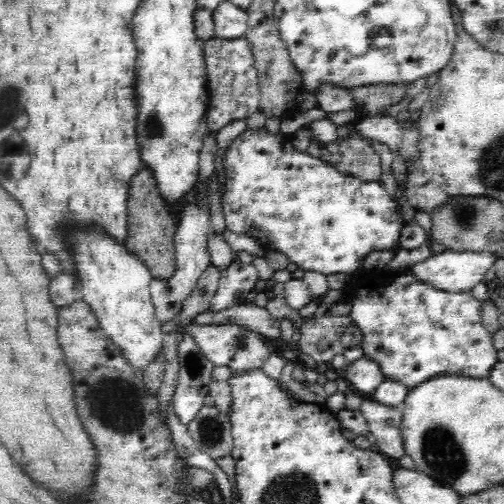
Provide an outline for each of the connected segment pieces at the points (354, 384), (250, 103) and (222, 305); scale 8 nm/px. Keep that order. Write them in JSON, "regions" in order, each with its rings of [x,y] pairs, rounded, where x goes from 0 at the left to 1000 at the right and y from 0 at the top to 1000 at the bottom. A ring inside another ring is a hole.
{"regions":[[[[720,706],[700,718],[687,720],[675,742],[694,770],[722,778],[722,782],[740,780],[764,750],[750,718],[730,714]]],[[[425,73],[413,83],[403,83],[403,109],[415,187],[407,240],[413,264],[425,264],[429,270],[450,246],[488,236],[512,218],[516,198],[512,137],[506,133],[498,91],[484,73],[462,79]]],[[[464,516],[438,540],[435,571],[421,591],[417,619],[488,605],[488,587],[512,554],[508,532],[498,522],[482,524],[478,516]]]]}

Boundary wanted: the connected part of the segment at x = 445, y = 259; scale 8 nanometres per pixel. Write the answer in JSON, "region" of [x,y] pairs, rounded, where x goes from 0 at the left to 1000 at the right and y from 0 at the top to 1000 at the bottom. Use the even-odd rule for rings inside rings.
{"region":[[[968,500],[865,502],[813,532],[823,556],[893,581],[933,581],[940,567],[966,556],[964,536],[988,508]]]}

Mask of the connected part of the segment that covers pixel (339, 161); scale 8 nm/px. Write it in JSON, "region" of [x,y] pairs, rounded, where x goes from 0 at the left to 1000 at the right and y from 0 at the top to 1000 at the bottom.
{"region":[[[698,262],[694,278],[663,278],[637,294],[637,315],[661,327],[681,347],[718,359],[752,359],[756,319],[734,288],[734,274]]]}

